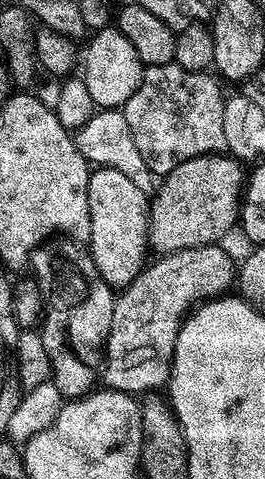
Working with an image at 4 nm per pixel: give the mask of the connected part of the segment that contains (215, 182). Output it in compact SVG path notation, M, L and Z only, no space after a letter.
M208 155L206 157L194 157L189 159L185 163L181 163L177 167L173 167L173 171L169 171L158 182L158 188L155 190L153 196L149 201L149 212L147 214L147 244L152 250L156 249L156 254L166 255L169 253L176 253L182 249L188 249L189 247L201 247L202 245L213 245L222 242L223 236L232 228L233 230L237 225L237 206L241 201L241 190L245 185L245 169L236 158L230 155Z

